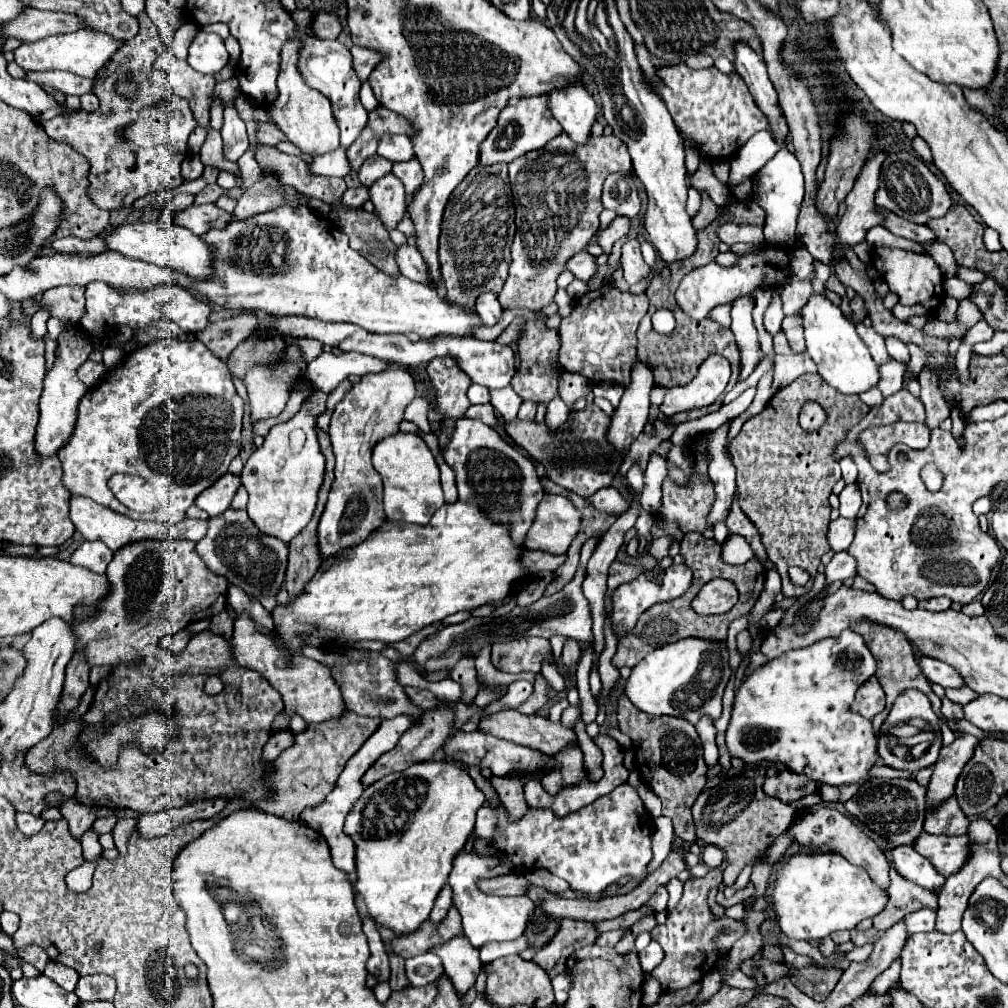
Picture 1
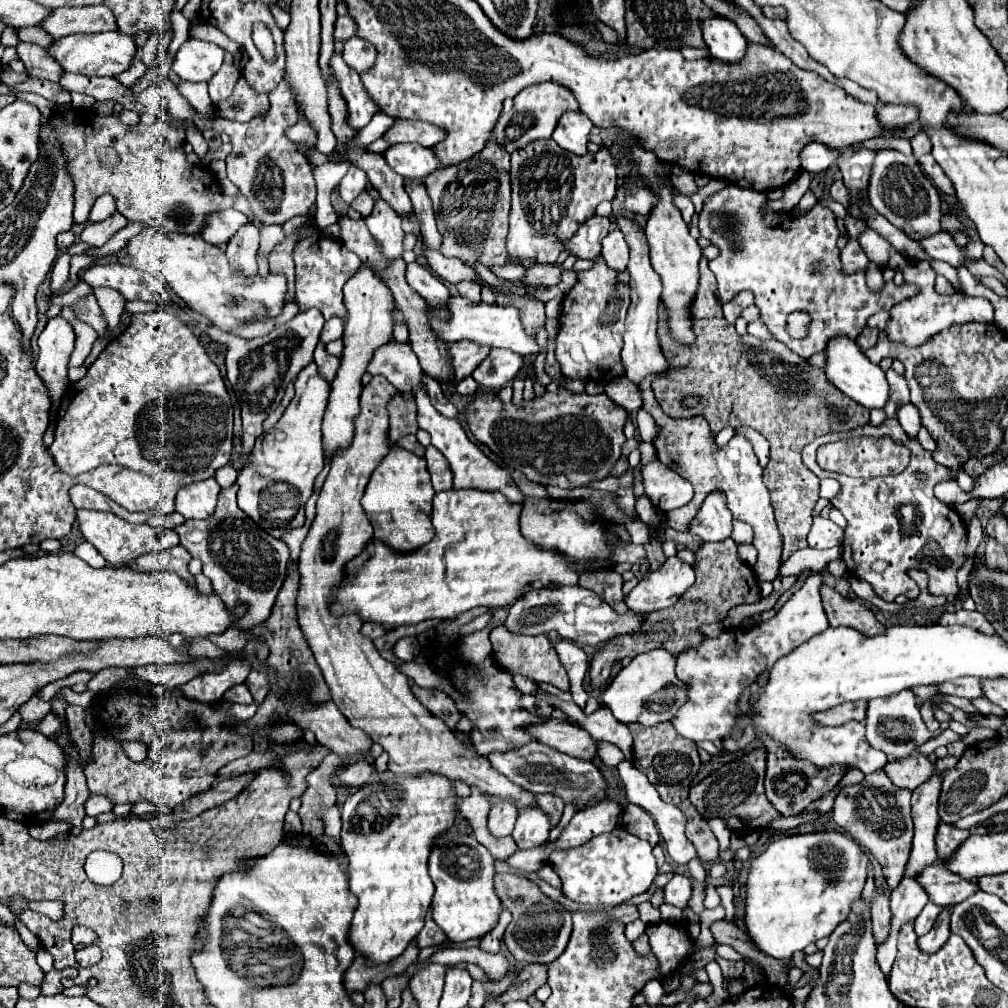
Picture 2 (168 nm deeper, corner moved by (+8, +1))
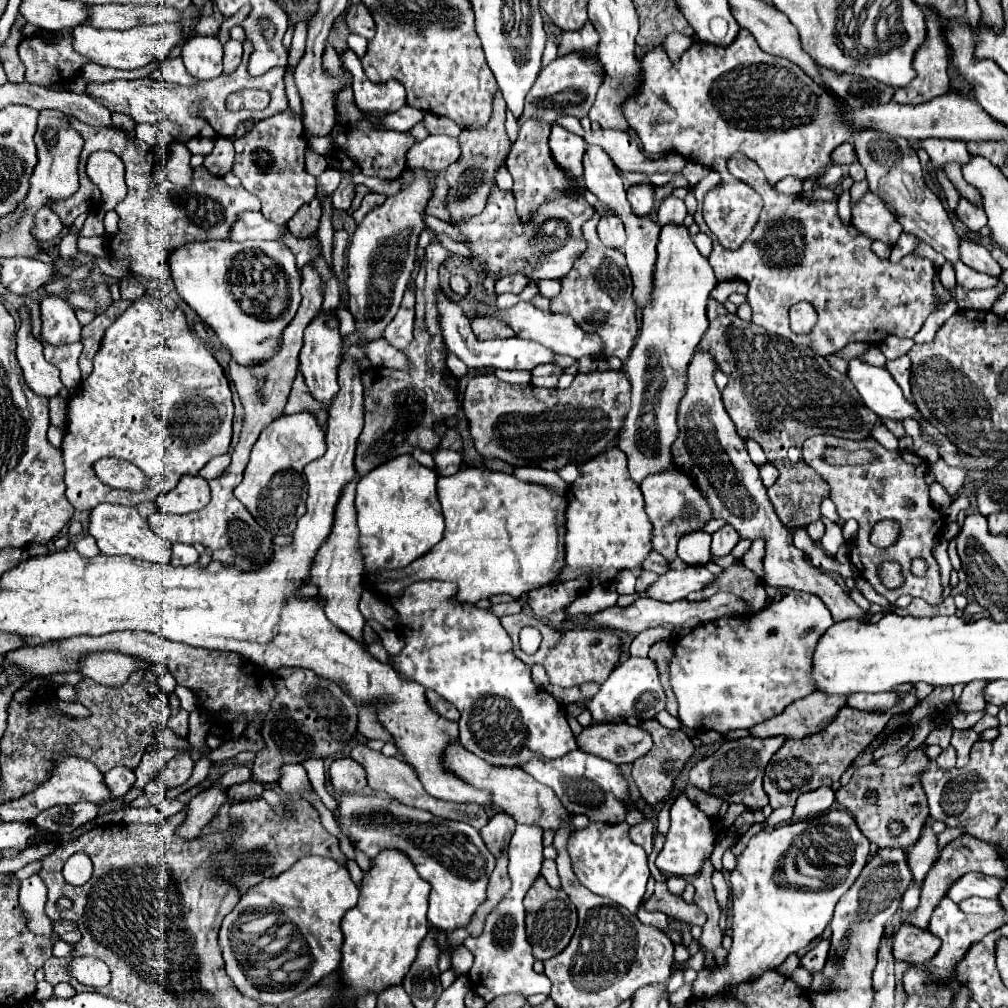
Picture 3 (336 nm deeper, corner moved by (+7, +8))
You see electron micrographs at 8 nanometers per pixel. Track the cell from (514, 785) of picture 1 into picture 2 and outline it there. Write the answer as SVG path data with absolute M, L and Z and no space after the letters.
M496 801L488 815L488 829L494 837L506 837L512 833L516 823L516 807L512 801Z

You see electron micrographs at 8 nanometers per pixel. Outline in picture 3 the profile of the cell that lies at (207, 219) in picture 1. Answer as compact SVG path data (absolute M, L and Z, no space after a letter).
M243 212L231 228L231 240L279 240L287 226L267 220L261 212Z

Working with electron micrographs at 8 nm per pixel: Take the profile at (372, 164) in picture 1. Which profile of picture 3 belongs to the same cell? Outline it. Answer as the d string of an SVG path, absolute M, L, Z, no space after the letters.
M343 172L343 180L341 180L339 188L331 196L333 208L335 210L349 210L353 198L355 198L355 184L351 182L351 174L349 172Z

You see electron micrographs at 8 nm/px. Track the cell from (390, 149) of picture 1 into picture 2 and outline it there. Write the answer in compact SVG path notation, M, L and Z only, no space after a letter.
M416 143L390 145L382 157L402 177L426 177L438 167L434 151Z

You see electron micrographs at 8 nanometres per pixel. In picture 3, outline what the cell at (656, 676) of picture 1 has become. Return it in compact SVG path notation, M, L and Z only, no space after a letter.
M631 656L627 662L619 664L611 672L611 676L603 682L601 690L583 708L591 712L595 722L619 722L629 716L651 720L657 712L665 708L665 692L659 682L657 666L649 658Z

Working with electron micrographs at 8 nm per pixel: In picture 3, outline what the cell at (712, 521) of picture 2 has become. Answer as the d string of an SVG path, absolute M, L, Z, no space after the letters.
M725 526L721 530L717 530L713 534L713 542L711 542L711 554L715 558L721 558L721 556L727 556L731 554L733 546L739 542L739 534L733 530L733 526Z

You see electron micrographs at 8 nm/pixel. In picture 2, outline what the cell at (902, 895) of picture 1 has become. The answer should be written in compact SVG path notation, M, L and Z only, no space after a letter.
M878 769L876 773L866 775L858 785L844 787L832 809L832 819L838 827L848 831L860 845L870 849L870 853L878 859L882 865L882 873L886 879L886 885L894 891L898 887L898 881L902 881L904 867L910 857L912 847L912 813L910 813L910 797L912 791L896 787L888 775Z

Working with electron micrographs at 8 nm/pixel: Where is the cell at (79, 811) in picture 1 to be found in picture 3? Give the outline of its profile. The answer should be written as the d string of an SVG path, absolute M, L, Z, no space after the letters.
M119 766L119 768L113 768L113 770L109 770L105 774L105 782L111 788L113 798L121 798L121 796L125 796L133 788L135 774L133 774L133 770Z

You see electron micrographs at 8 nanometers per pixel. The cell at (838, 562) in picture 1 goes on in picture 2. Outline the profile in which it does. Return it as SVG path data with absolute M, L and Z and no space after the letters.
M826 569L812 573L806 579L804 587L798 589L770 621L756 623L750 629L744 627L730 629L716 639L706 637L698 649L688 649L680 653L676 663L676 675L678 679L690 685L690 691L688 691L688 701L676 713L672 725L682 737L694 743L706 739L716 741L727 736L731 737L738 718L743 715L736 701L744 685L756 681L756 677L762 671L770 669L780 657L788 655L792 649L796 649L812 635L822 633L828 627L828 619L822 609L822 597L820 597L820 585L824 583L824 575Z

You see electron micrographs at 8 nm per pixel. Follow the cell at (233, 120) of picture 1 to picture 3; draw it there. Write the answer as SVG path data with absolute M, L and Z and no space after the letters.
M229 40L229 42L223 44L223 48L225 48L225 56L223 56L225 70L223 70L223 74L229 74L229 72L233 72L239 66L243 48L241 48L241 42L239 40Z

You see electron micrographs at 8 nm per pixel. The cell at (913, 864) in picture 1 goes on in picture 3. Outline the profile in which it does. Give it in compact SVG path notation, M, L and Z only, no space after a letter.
M971 872L961 876L949 890L949 898L953 902L961 902L965 898L971 896L979 896L979 898L991 898L991 900L999 900L999 894L1003 890L1003 880L987 876L987 874L979 874L979 872Z

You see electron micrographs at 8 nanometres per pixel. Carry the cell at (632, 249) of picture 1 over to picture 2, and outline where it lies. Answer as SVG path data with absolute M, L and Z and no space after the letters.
M612 229L602 239L602 257L606 265L618 273L626 271L626 261L630 259L630 249L626 245L626 239L622 237L620 229Z

